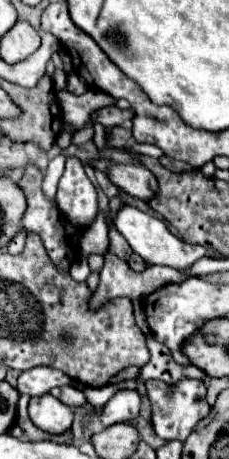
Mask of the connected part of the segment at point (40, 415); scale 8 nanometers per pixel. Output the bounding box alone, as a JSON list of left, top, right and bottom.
[28,395,74,435]

